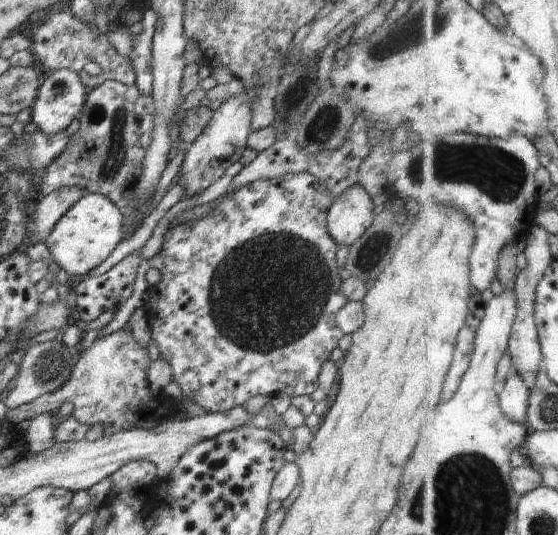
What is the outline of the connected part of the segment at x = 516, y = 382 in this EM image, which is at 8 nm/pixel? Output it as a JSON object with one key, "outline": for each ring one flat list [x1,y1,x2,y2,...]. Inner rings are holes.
{"outline":[[513,368,507,377,506,385,500,392,501,407,513,422,528,424,532,385]]}

